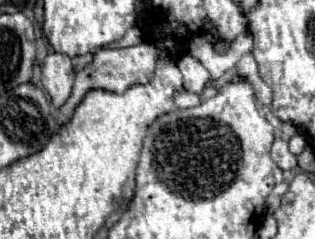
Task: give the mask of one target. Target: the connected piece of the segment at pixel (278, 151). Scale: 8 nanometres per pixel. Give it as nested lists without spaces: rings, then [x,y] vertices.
[[[275,140],[271,148],[271,158],[281,170],[293,170],[297,166],[297,158],[289,152],[285,140]]]

